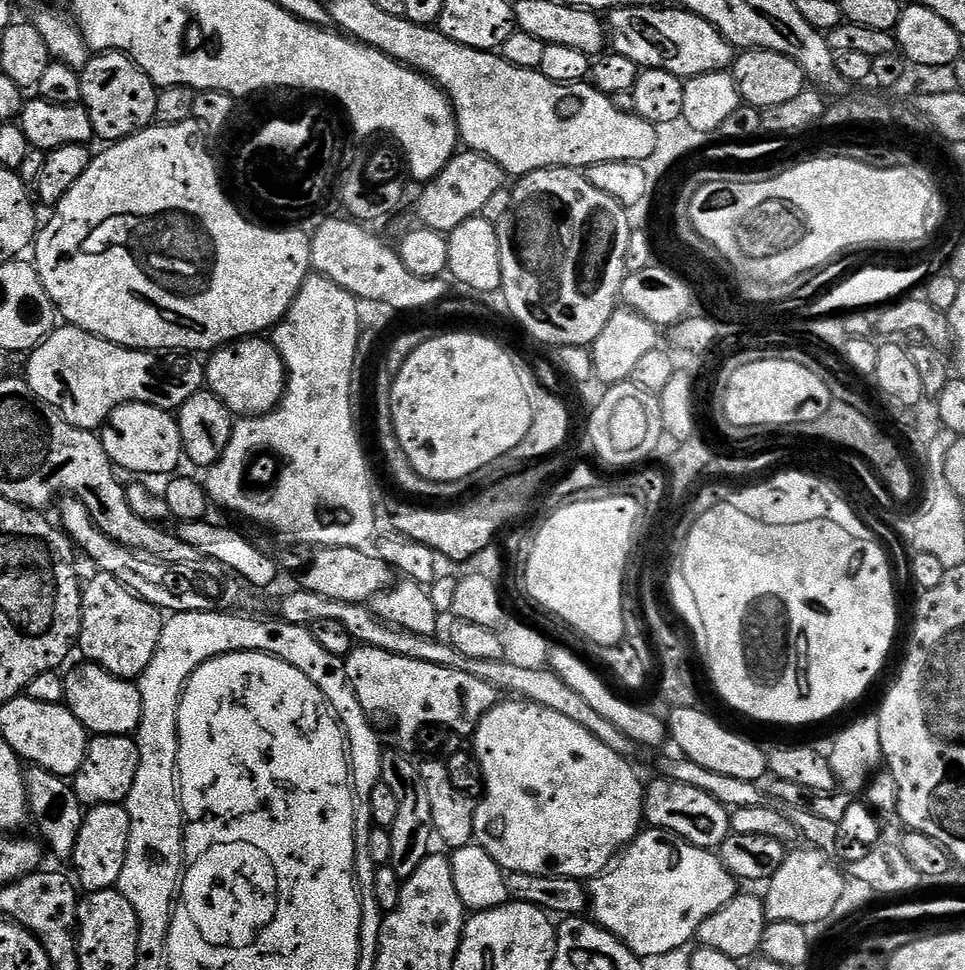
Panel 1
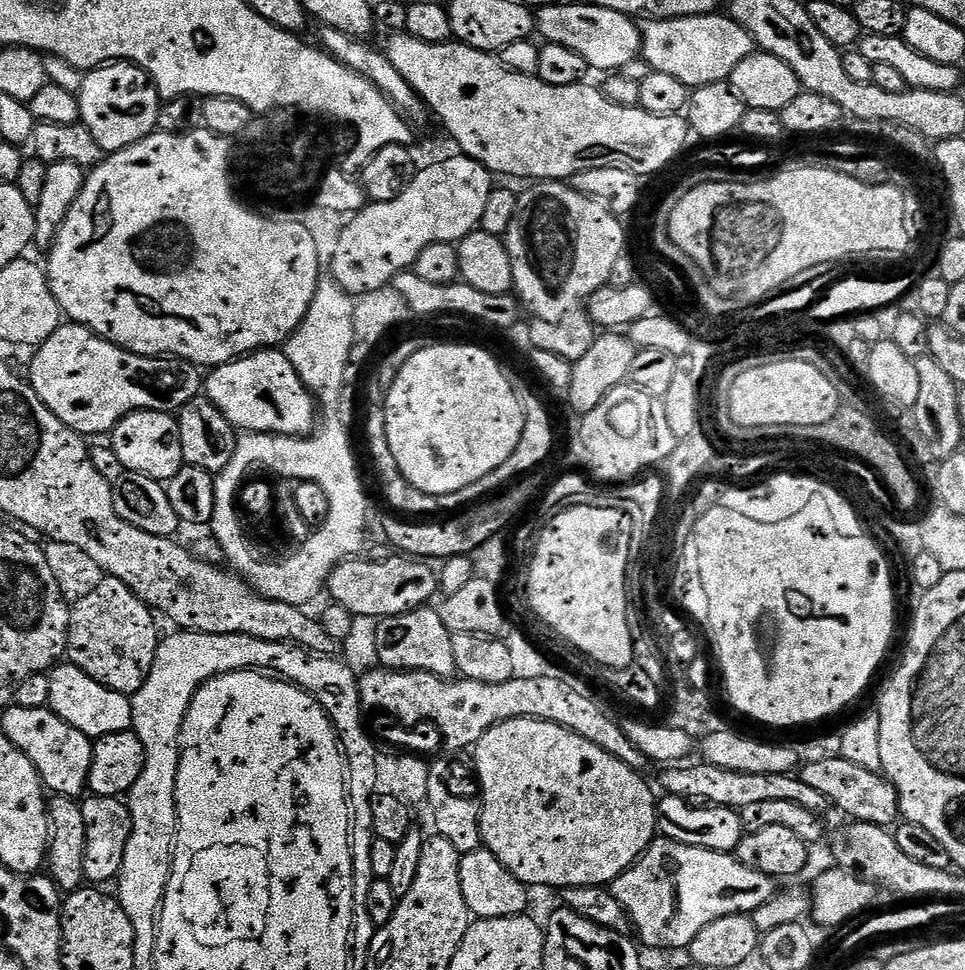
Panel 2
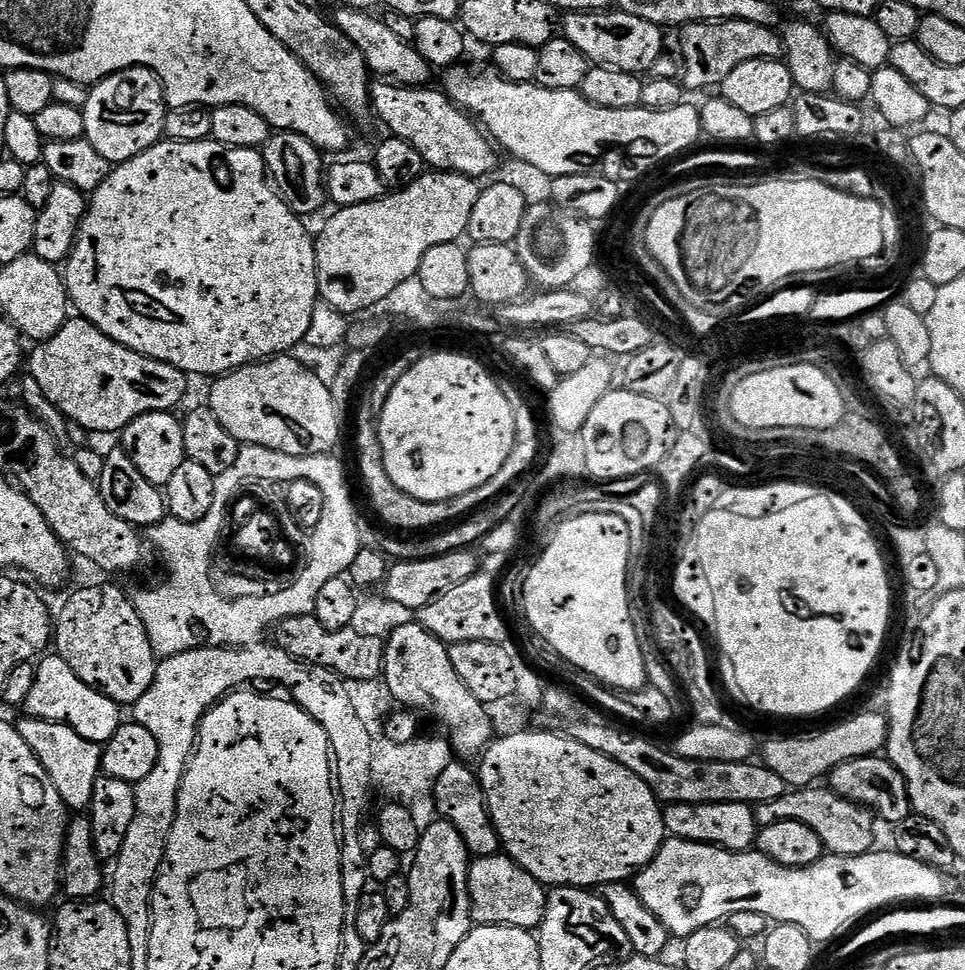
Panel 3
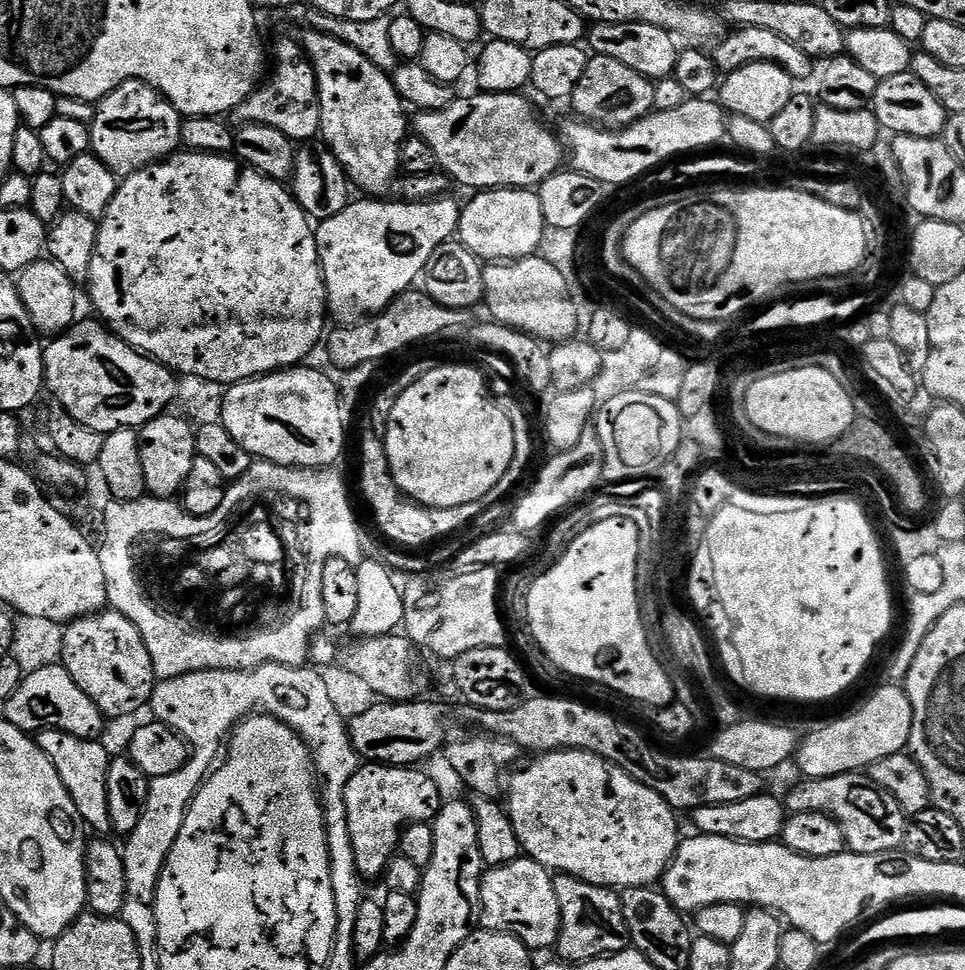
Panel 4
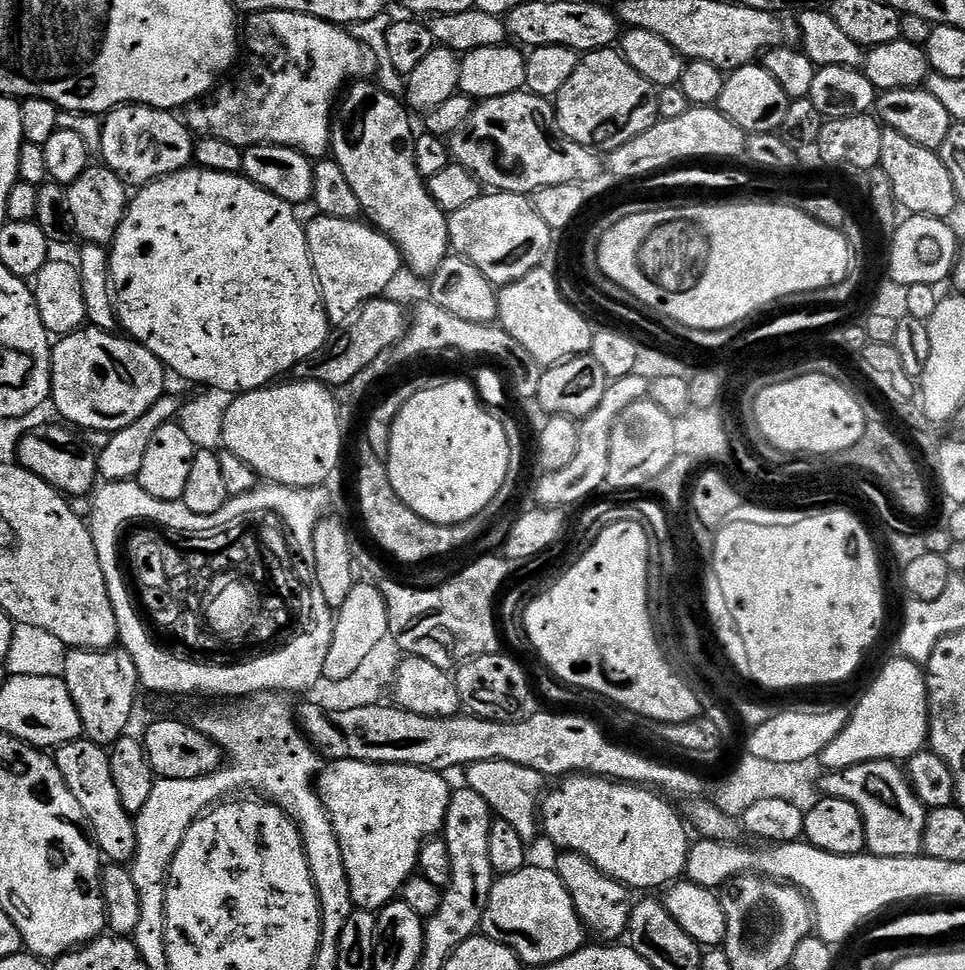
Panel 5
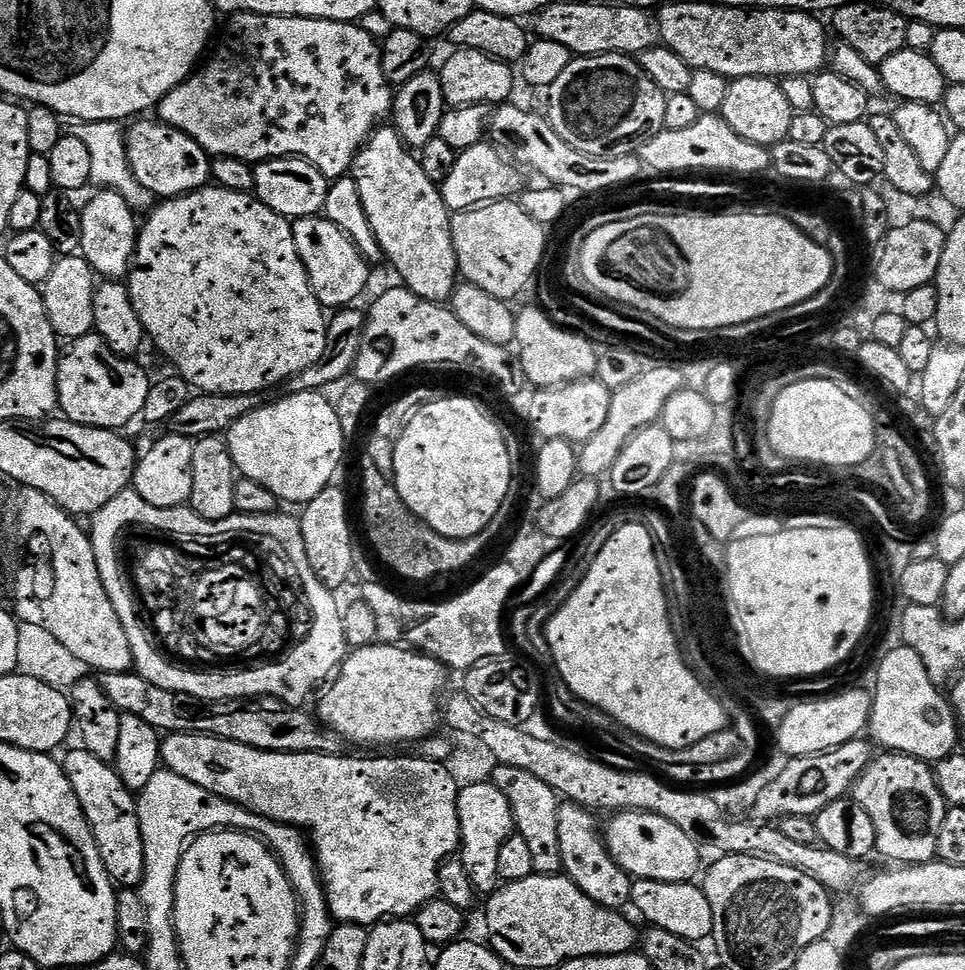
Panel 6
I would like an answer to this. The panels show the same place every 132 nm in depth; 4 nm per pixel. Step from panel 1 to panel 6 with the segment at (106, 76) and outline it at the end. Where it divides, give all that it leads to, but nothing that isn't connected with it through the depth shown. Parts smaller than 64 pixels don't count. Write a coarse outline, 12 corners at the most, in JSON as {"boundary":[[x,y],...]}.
{"boundary":[[140,118],[124,138],[153,197],[209,187],[212,160],[182,130]]}

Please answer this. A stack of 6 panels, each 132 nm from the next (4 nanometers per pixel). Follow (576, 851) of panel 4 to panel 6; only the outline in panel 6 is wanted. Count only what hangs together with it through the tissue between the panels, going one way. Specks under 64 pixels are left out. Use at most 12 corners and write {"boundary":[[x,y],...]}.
{"boundary":[[649,812],[603,829],[616,865],[637,880],[688,882],[701,845]]}

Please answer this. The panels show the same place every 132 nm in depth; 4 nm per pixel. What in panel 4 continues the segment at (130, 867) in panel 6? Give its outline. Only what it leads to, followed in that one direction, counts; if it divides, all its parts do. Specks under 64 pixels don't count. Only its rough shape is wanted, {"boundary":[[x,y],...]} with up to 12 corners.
{"boundary":[[46,730],[50,758],[81,821],[111,833],[101,741]]}

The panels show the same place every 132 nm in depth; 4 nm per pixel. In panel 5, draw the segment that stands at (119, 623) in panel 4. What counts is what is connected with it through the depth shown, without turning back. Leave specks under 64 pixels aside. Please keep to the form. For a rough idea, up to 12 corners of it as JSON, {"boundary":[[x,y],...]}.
{"boundary":[[123,650],[69,651],[62,677],[84,736],[111,746],[142,689]]}

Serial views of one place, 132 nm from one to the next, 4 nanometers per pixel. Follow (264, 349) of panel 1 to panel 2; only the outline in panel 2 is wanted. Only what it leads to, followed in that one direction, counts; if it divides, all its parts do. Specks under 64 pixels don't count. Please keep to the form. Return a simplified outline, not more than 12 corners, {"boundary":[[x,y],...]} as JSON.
{"boundary":[[280,350],[207,373],[241,433],[311,436],[318,404]]}

